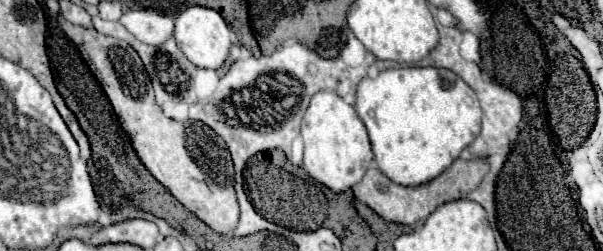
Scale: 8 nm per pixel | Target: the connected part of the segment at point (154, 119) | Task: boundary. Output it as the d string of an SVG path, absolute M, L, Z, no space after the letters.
M60 18L60 28L66 36L80 48L82 58L90 66L92 74L102 84L108 94L112 108L118 116L120 126L130 136L132 148L136 150L142 164L150 170L150 174L166 188L172 196L176 196L192 214L196 214L202 222L206 222L218 234L232 234L238 226L240 210L234 192L234 178L226 174L226 192L212 192L206 182L206 174L200 170L196 160L186 150L186 124L174 122L164 116L160 106L154 100L154 90L150 84L150 76L136 54L136 50L124 42L110 36L102 36L94 28L82 28Z

